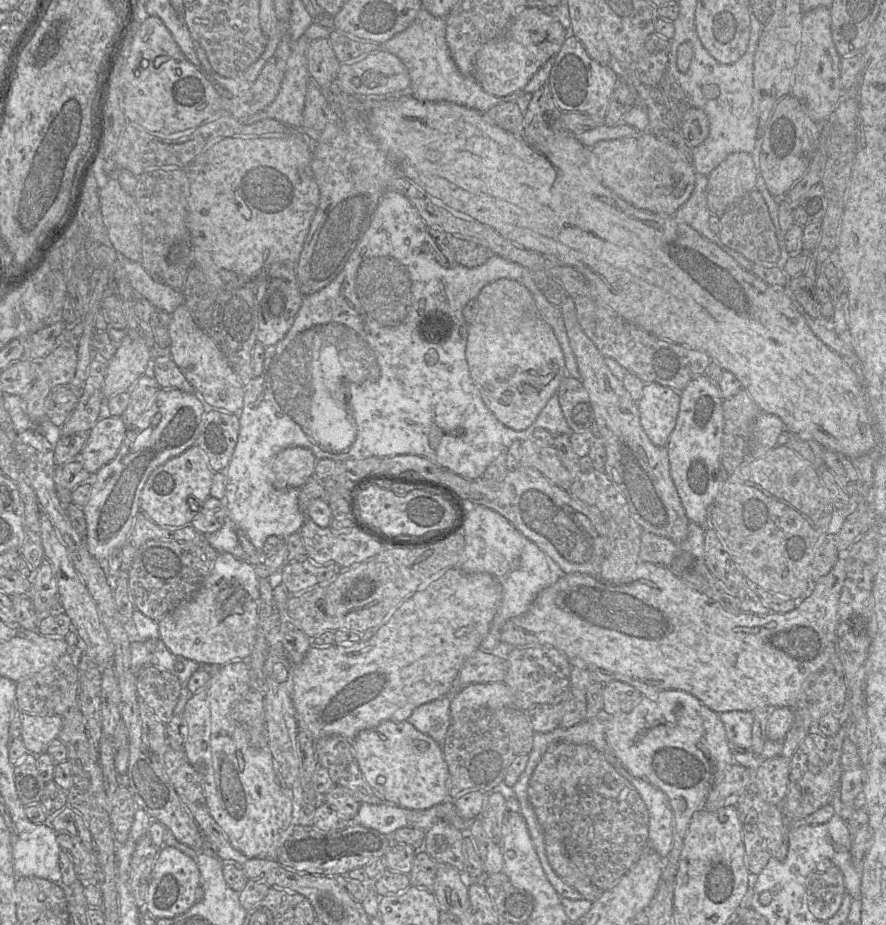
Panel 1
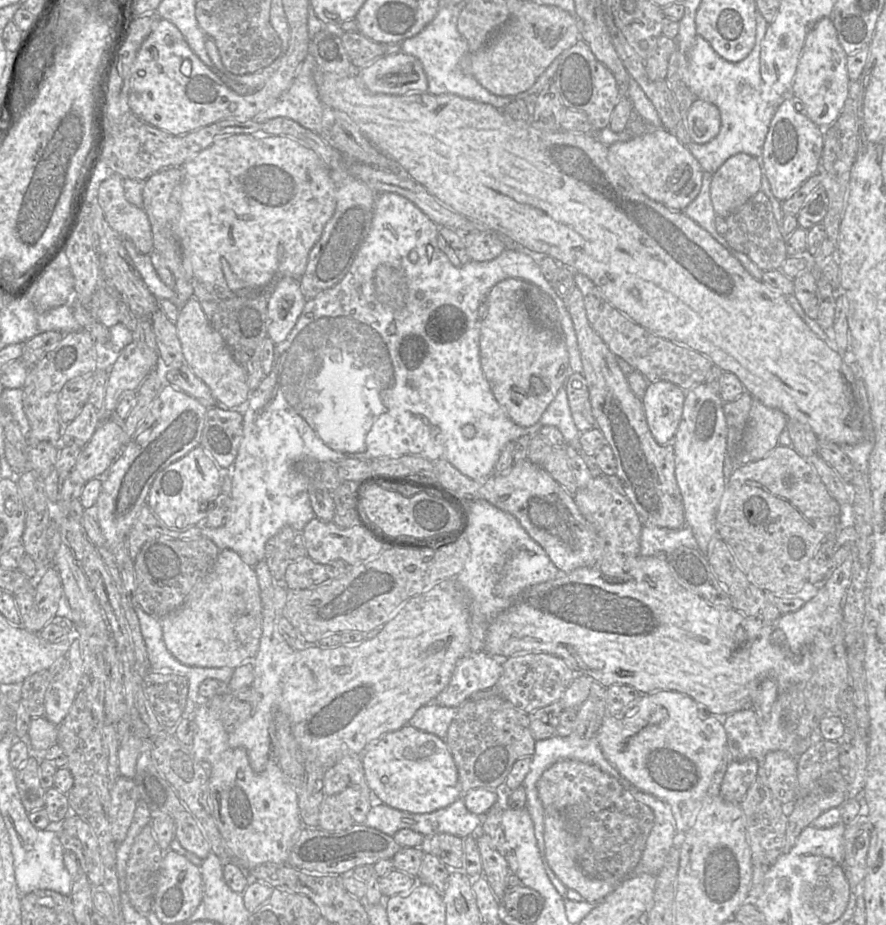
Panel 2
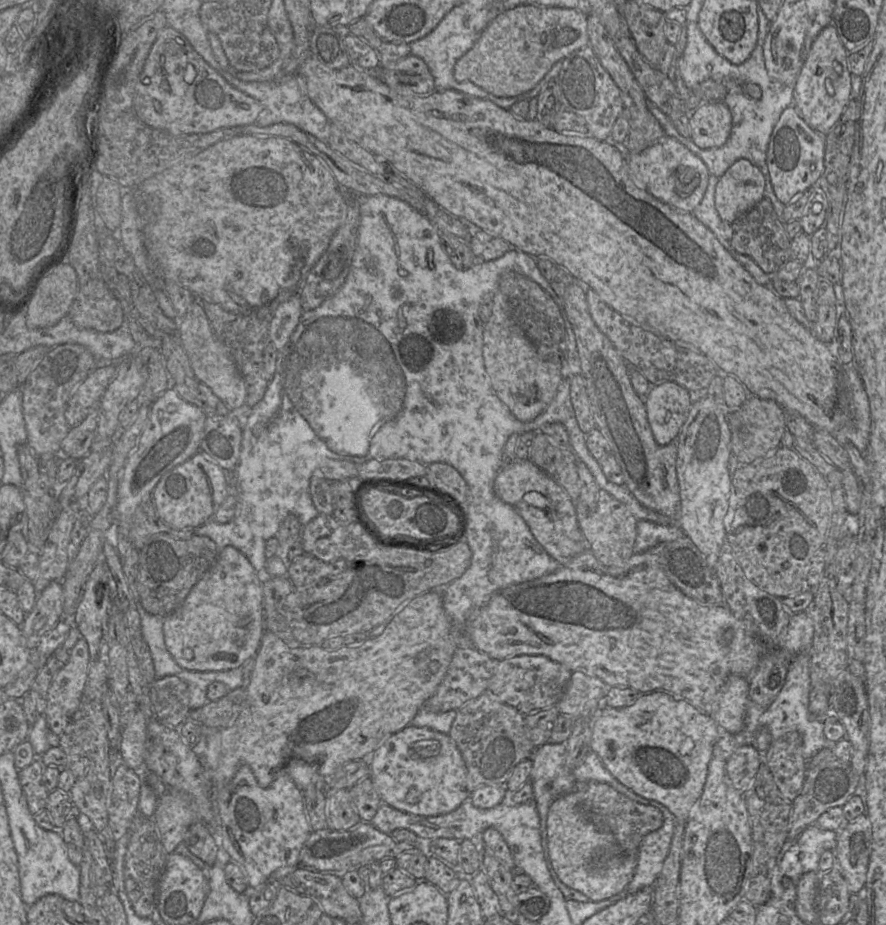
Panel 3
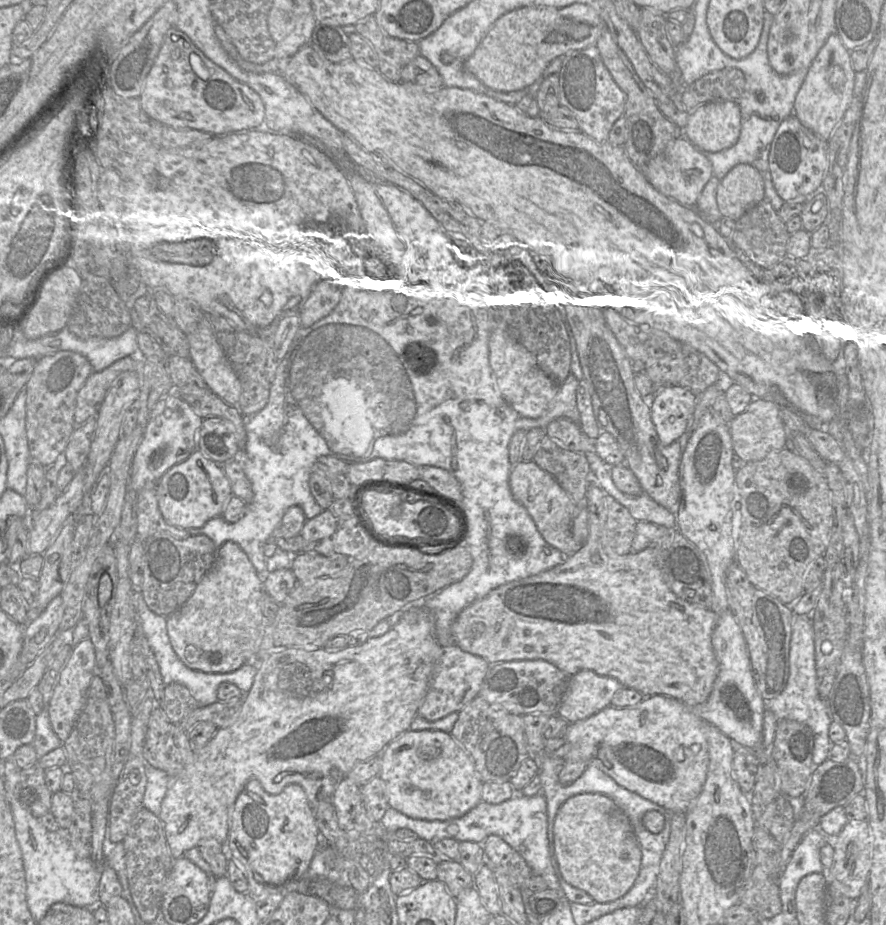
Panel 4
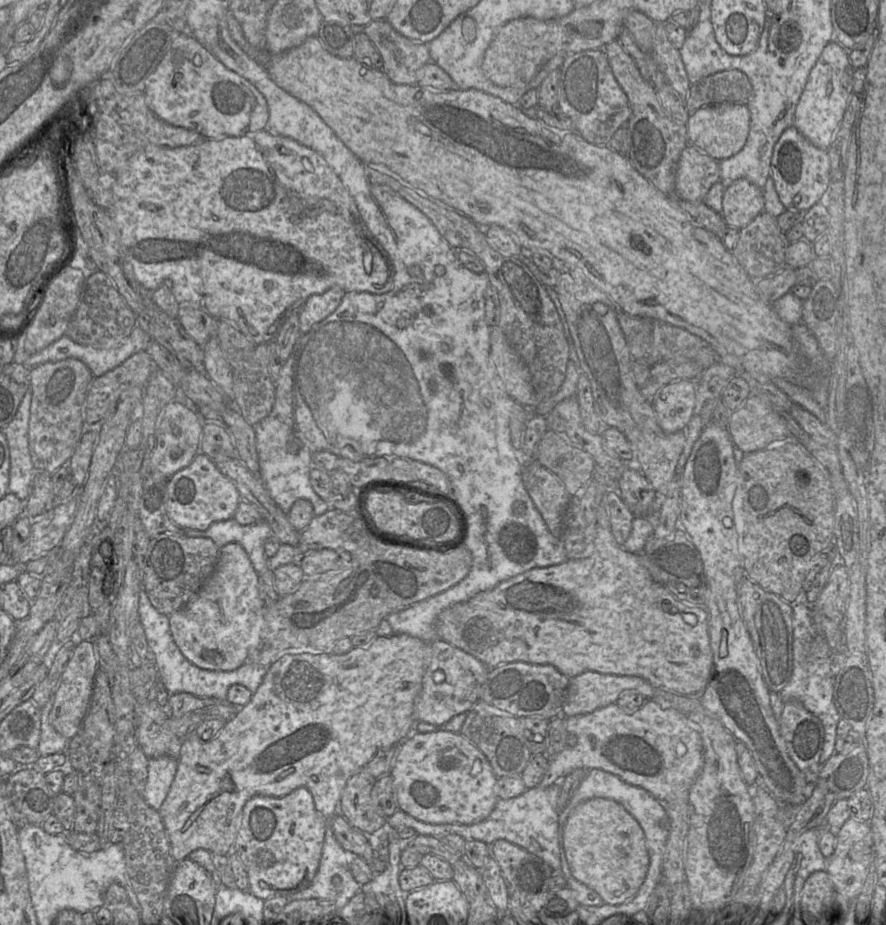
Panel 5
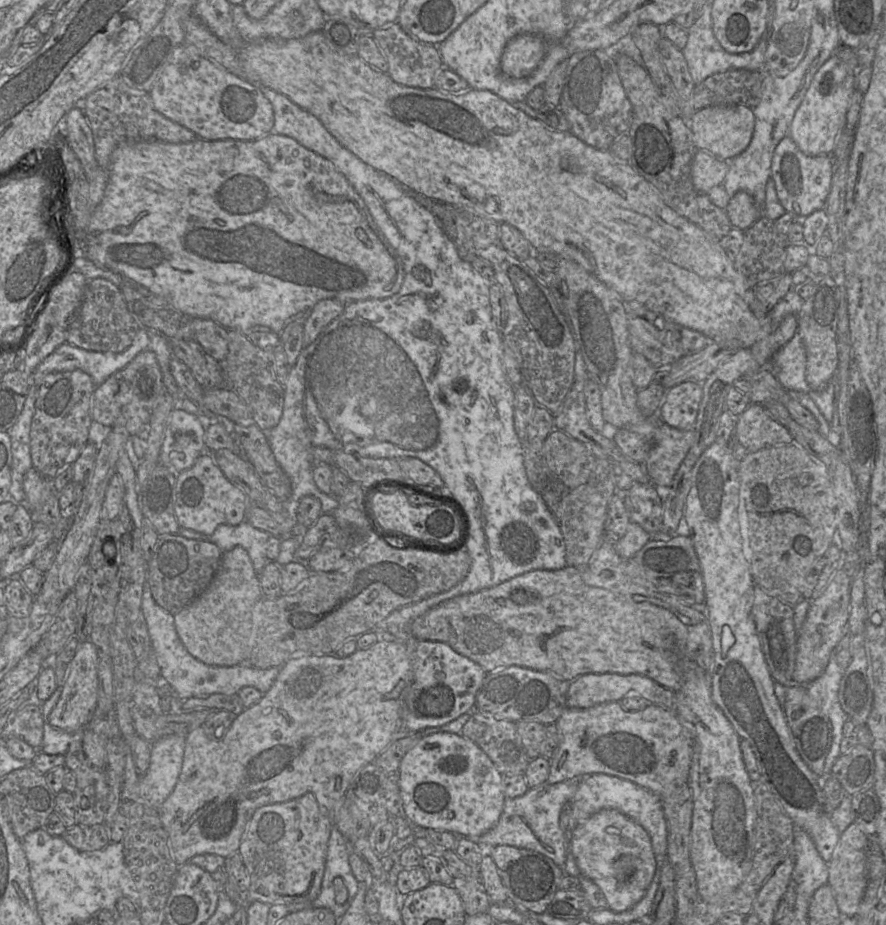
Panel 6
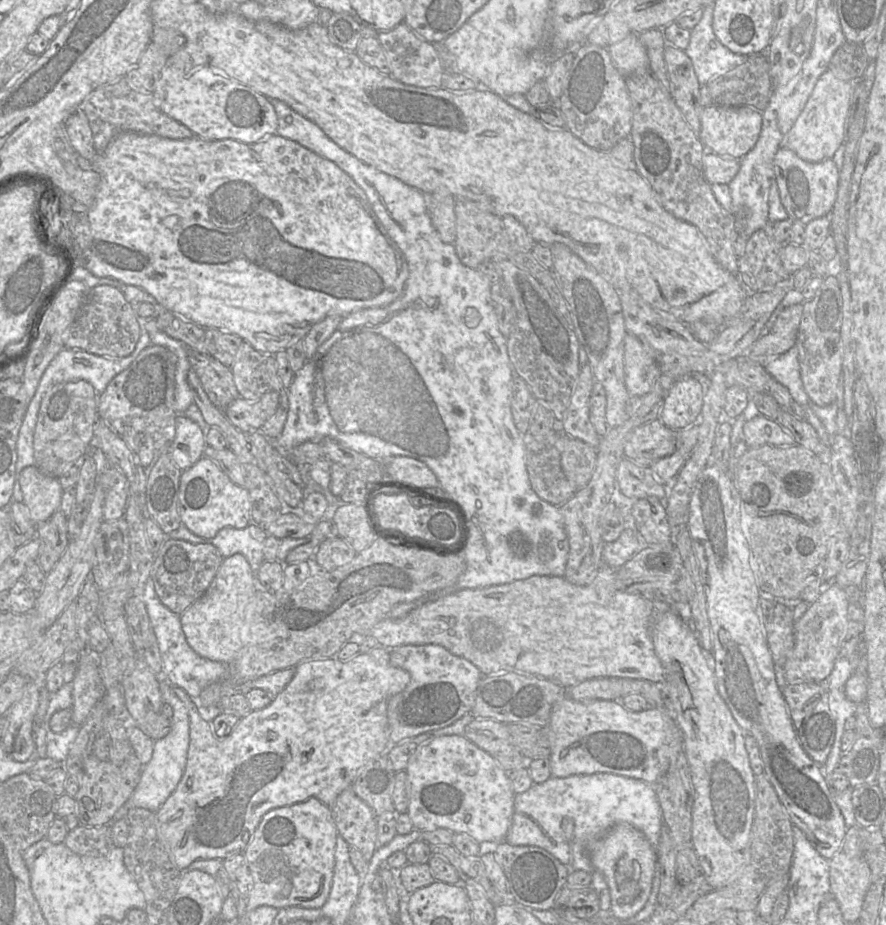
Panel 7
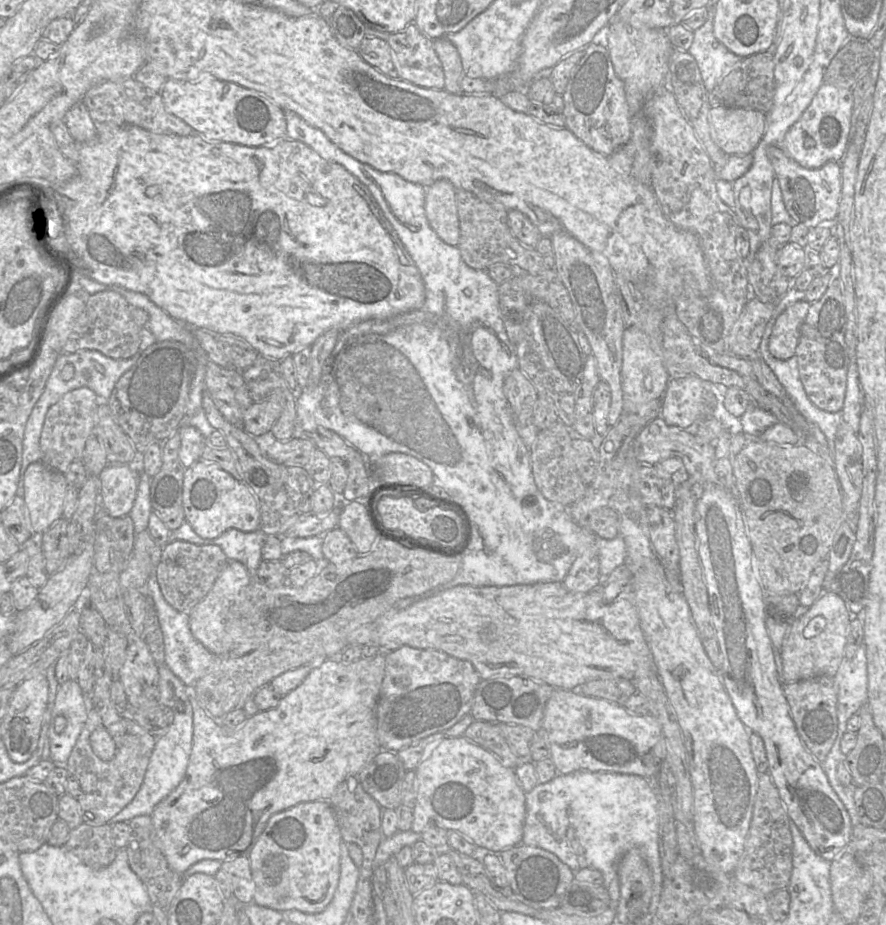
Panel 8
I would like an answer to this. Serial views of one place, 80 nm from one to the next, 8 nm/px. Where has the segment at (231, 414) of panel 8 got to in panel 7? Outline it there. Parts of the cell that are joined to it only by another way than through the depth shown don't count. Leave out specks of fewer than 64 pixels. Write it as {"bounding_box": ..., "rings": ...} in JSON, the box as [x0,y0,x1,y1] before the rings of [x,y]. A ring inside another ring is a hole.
{"bounding_box":[189,350,240,410],"rings":[[[189,350],[189,362],[191,369],[200,379],[204,391],[216,407],[224,410],[234,400],[240,398],[230,367],[209,354],[196,350]]]}

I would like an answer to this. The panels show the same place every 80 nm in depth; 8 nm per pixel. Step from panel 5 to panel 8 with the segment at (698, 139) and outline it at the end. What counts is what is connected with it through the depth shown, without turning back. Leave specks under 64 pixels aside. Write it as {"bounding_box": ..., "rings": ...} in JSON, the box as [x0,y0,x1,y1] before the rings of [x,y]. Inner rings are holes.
{"bounding_box":[708,107,765,155],"rings":[[[710,107],[708,124],[713,141],[726,155],[749,155],[765,130],[765,114],[737,107]]]}

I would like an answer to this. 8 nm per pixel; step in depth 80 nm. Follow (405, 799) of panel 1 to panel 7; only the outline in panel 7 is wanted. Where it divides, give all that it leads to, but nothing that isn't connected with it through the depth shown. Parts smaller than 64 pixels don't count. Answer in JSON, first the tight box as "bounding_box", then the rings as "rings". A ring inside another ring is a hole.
{"bounding_box":[405,735,515,844],"rings":[[[464,735],[439,736],[426,741],[411,756],[405,771],[406,792],[409,797],[407,813],[415,830],[424,832],[445,828],[453,833],[465,834],[479,844],[500,843],[505,840],[512,822],[515,798],[508,772],[489,753]]]}

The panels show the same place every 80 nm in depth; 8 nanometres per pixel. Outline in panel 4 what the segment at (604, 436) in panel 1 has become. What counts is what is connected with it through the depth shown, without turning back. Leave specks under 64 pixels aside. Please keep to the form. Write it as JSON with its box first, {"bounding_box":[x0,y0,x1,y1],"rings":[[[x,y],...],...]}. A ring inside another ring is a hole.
{"bounding_box":[559,277,682,513],"rings":[[[570,277],[564,278],[559,295],[574,335],[583,378],[588,383],[588,391],[600,431],[605,430],[616,439],[625,457],[624,464],[637,477],[643,493],[669,511],[676,513],[680,502],[679,466],[682,455],[679,439],[669,445],[660,443],[651,418],[649,399],[642,397],[635,386],[633,362],[606,324],[602,315],[602,300],[589,286]]]}

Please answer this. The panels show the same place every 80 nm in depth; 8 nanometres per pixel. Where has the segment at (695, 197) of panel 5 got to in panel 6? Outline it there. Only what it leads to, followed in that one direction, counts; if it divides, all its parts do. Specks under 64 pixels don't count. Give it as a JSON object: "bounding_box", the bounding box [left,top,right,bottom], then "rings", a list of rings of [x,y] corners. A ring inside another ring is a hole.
{"bounding_box":[690,150,729,194],"rings":[[[696,150],[690,165],[694,188],[707,194],[710,189],[721,185],[729,170],[729,161],[720,160],[708,152]]]}

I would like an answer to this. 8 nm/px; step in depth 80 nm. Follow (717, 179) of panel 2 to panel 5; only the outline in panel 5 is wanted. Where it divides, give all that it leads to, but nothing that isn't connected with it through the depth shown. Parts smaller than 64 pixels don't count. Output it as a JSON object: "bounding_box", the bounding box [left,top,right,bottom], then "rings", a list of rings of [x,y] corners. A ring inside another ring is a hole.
{"bounding_box":[722,178,764,229],"rings":[[[744,178],[728,186],[722,199],[722,216],[727,226],[742,229],[764,211],[763,190]]]}

